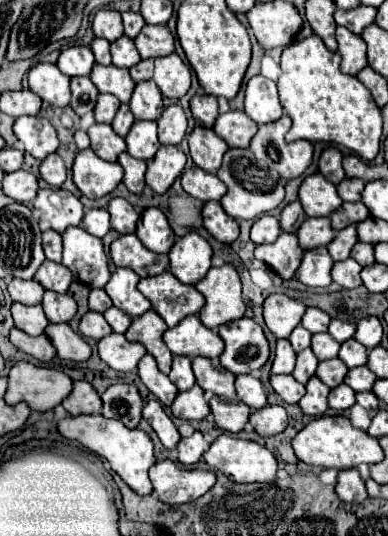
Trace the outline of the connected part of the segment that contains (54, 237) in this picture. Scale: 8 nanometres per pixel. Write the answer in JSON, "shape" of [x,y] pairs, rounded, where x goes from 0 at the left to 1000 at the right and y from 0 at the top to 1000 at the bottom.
{"shape":[[[124,427],[108,438],[113,438],[113,472],[119,472],[119,483],[155,487],[155,479],[160,479],[160,442],[155,442],[155,435]]]}

